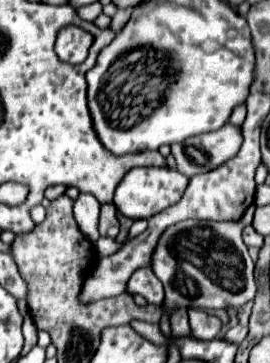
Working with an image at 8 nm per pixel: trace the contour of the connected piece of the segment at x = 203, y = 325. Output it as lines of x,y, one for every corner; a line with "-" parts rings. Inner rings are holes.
189,309
189,325
191,325
191,335
195,339
215,339
217,333
223,329
223,323
219,317
209,315
207,311
201,309

